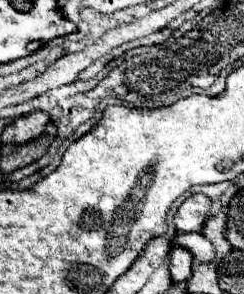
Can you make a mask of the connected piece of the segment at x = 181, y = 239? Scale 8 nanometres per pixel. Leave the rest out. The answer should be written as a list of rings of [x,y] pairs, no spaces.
[[[184,233],[184,235],[176,235],[172,245],[180,245],[188,251],[192,251],[194,259],[200,263],[212,263],[216,257],[216,249],[214,245],[200,233]]]

